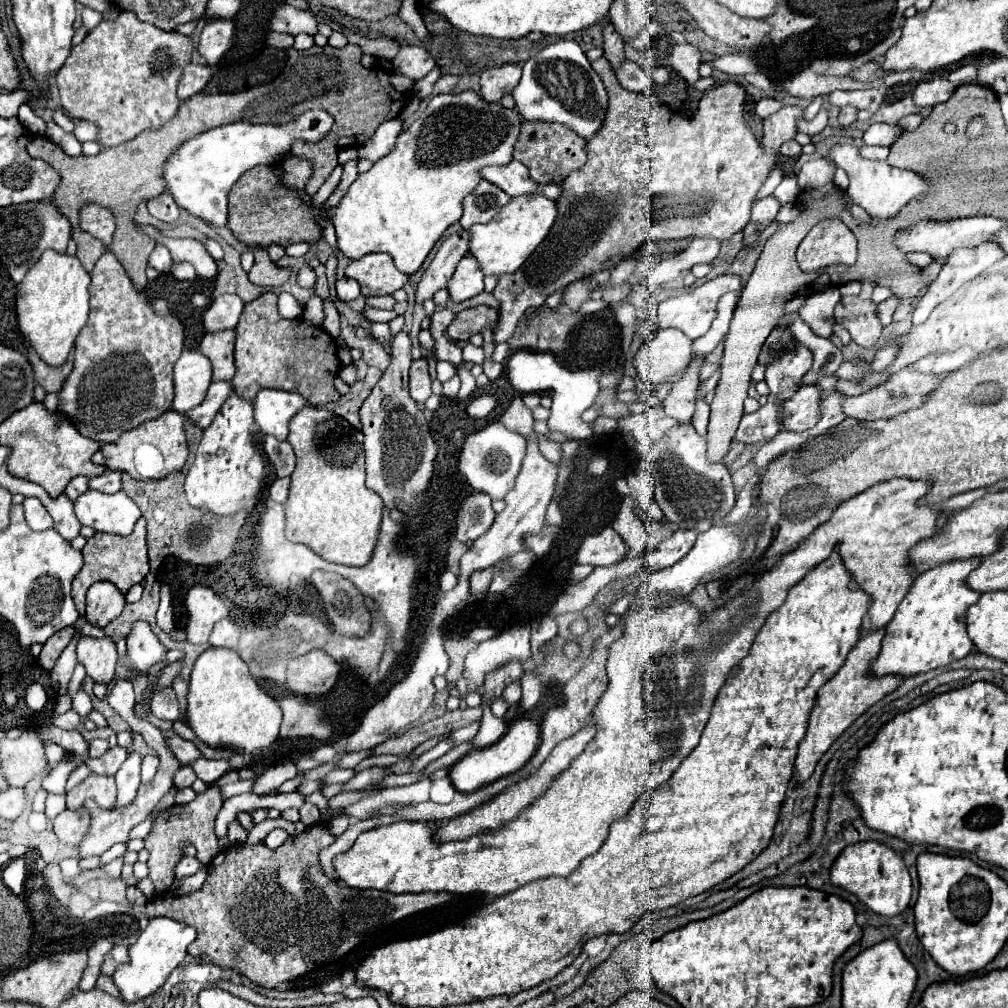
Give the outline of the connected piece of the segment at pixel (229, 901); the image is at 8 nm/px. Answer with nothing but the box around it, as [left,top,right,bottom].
[146,823,452,989]

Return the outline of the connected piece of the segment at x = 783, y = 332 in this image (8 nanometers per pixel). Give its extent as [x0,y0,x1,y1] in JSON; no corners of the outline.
[758,327,798,365]

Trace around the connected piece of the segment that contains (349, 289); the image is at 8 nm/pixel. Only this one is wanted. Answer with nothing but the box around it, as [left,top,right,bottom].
[336,277,360,301]

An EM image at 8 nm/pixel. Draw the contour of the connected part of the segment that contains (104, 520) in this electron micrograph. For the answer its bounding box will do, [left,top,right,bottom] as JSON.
[74,491,140,535]

